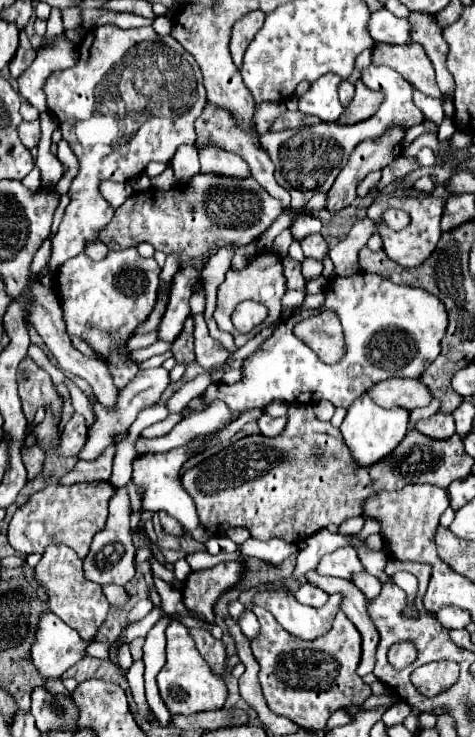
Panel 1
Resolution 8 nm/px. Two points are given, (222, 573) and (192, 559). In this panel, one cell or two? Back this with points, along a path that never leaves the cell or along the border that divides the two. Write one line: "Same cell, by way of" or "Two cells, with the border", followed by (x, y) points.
Two cells, with the border (193, 572), (197, 572), (197, 570), (207, 570), (207, 568), (213, 568), (213, 566), (216, 566), (221, 562), (238, 562)

